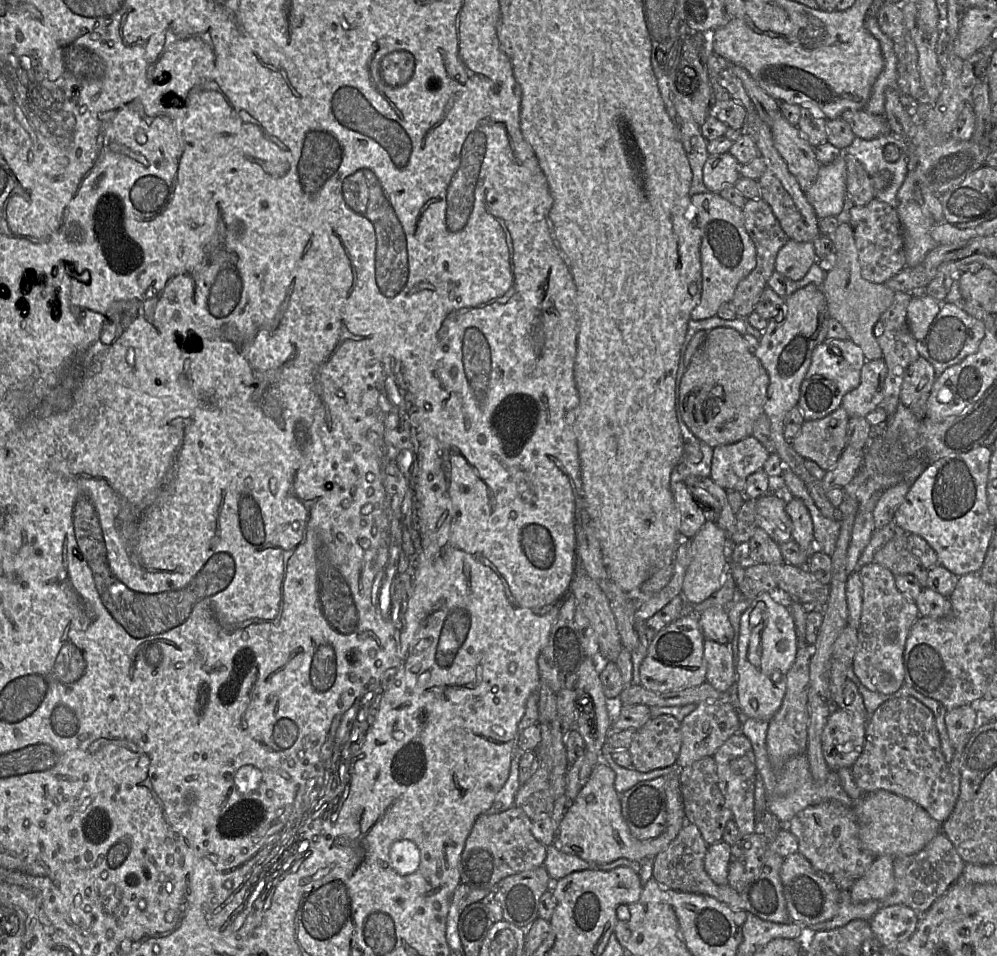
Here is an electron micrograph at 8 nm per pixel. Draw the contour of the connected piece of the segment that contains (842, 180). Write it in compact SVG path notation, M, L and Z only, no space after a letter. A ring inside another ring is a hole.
M844 152L831 163L821 165L814 183L804 192L818 219L836 217L843 209L847 195Z

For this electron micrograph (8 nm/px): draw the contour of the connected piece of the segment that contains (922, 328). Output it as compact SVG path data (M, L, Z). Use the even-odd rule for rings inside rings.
M923 287L914 289L911 293L913 296L907 307L907 322L913 337L921 341L939 313L941 303L924 294Z

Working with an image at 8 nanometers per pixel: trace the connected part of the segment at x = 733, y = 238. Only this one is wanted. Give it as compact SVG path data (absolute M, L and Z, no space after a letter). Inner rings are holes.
M710 191L692 195L691 204L701 231L701 297L691 312L691 319L698 321L716 316L719 307L731 301L739 282L755 268L756 250L745 229L741 208Z

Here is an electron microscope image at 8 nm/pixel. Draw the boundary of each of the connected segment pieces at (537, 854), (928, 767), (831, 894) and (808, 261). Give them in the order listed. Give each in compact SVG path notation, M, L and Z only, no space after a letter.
M519 807L498 814L479 815L461 854L460 881L473 889L494 889L505 877L533 870L544 864L547 847L532 834L532 820Z
M914 697L886 701L868 717L863 750L851 770L860 789L885 790L906 797L942 824L957 802L933 712Z
M800 853L784 857L780 870L783 893L788 914L792 921L802 927L812 926L833 918L838 910L840 890L831 876L817 871Z
M789 239L779 250L775 271L793 281L801 280L813 263L817 262L813 242L797 242Z

